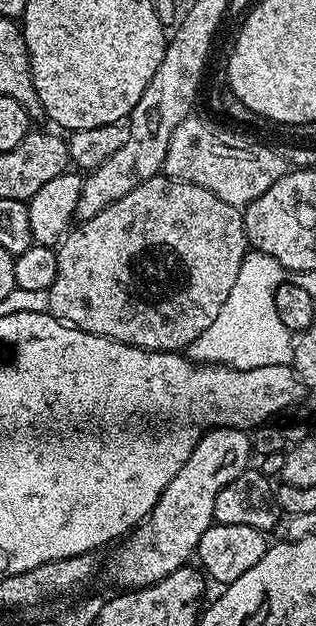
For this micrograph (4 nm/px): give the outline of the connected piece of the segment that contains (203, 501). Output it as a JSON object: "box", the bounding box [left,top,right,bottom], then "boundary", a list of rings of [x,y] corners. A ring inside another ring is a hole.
{"box":[103,428,251,590],"boundary":[[[213,428],[204,433],[191,450],[191,458],[183,462],[183,470],[167,482],[167,490],[149,515],[112,549],[109,561],[104,561],[103,576],[117,590],[146,588],[159,578],[167,578],[175,570],[186,567],[194,559],[199,538],[214,524],[215,498],[227,482],[235,482],[239,474],[250,467],[251,436],[243,428]],[[117,548],[117,549],[116,549]],[[190,559],[190,560],[189,560]]]}

